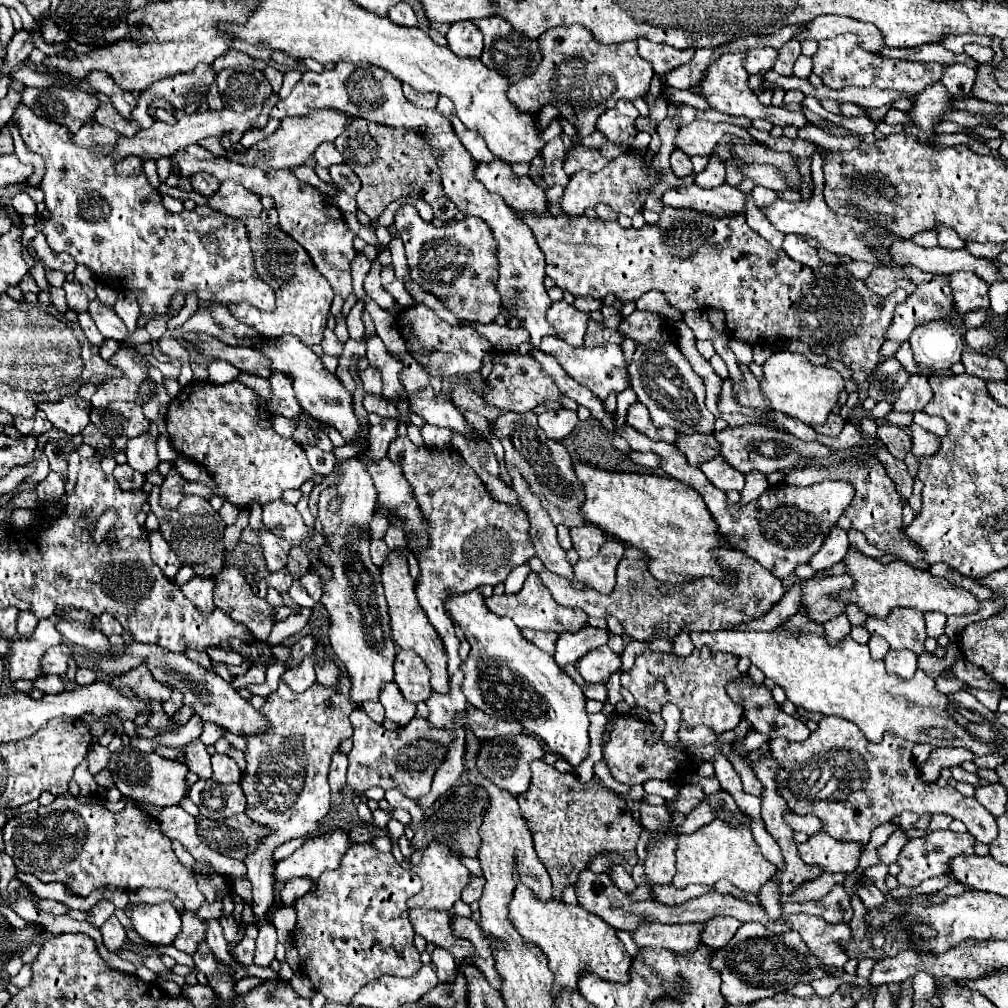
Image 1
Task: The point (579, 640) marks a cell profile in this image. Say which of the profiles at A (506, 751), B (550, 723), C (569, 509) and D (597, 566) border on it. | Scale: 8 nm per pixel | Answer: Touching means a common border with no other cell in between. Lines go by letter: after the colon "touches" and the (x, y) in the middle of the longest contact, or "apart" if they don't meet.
A: apart
B: touches (556, 662)
C: apart
D: apart

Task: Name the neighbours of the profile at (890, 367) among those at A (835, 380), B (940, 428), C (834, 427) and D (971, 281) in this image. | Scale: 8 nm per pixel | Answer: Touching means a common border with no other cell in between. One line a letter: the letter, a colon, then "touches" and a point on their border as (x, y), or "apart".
A: apart
B: apart
C: apart
D: apart

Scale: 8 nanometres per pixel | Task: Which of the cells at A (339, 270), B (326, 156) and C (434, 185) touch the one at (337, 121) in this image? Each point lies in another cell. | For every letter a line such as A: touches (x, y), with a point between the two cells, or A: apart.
A: touches (256, 166)
B: touches (318, 145)
C: touches (344, 129)

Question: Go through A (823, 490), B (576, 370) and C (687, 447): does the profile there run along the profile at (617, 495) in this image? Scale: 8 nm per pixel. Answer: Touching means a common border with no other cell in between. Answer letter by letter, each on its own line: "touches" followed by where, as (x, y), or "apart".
A: touches (704, 503)
B: apart
C: apart

